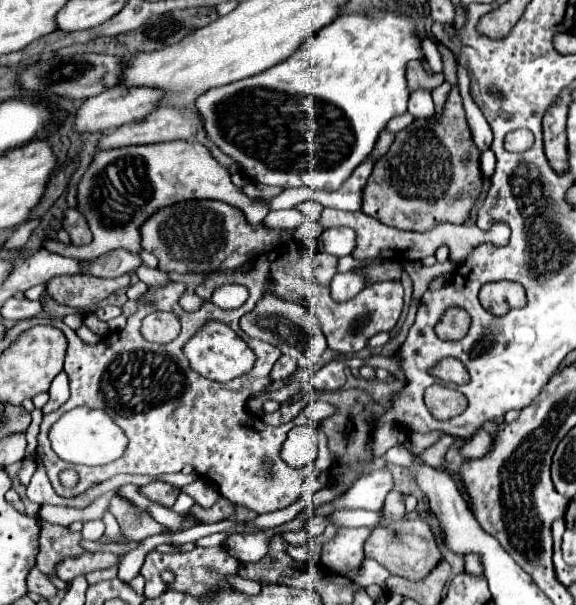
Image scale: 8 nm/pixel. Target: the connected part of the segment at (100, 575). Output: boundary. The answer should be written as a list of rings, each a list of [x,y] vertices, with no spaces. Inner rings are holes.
[[[118,565],[111,567],[110,569],[98,570],[92,573],[89,573],[86,576],[87,582],[89,585],[96,584],[100,581],[111,580],[117,577]]]

